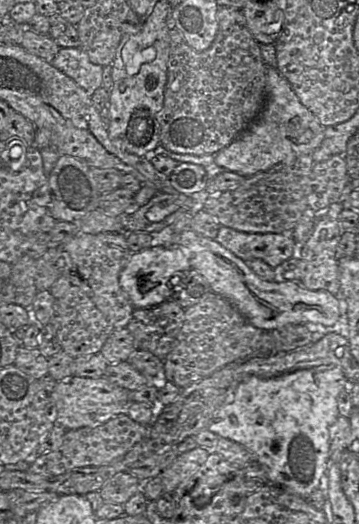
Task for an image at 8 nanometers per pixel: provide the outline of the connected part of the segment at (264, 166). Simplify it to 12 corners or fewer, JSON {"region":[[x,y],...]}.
{"region":[[268,67],[262,111],[214,159],[250,177],[312,154],[319,119]]}

